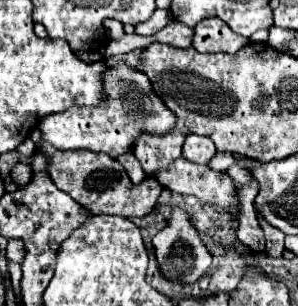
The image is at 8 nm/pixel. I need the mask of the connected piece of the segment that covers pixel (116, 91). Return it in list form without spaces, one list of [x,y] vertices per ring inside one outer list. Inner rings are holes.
[[[113,66],[107,70],[105,90],[109,100],[101,106],[87,108],[87,106],[73,106],[65,112],[51,114],[39,122],[39,130],[43,140],[53,144],[61,150],[91,150],[91,152],[105,152],[111,158],[125,154],[133,148],[135,140],[141,132],[151,134],[165,134],[173,128],[173,116],[167,106],[159,100],[159,96],[151,90],[151,82],[143,72],[131,70],[129,66]]]

